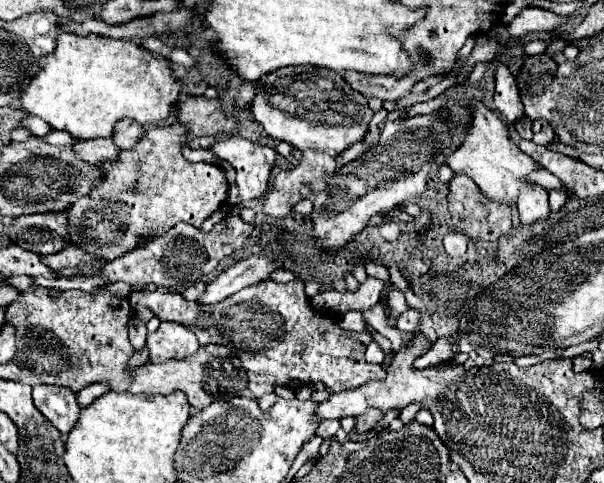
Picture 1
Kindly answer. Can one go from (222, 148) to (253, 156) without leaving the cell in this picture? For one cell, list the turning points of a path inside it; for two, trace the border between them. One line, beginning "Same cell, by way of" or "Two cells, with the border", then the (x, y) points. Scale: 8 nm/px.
Same cell, by way of (238, 150)

